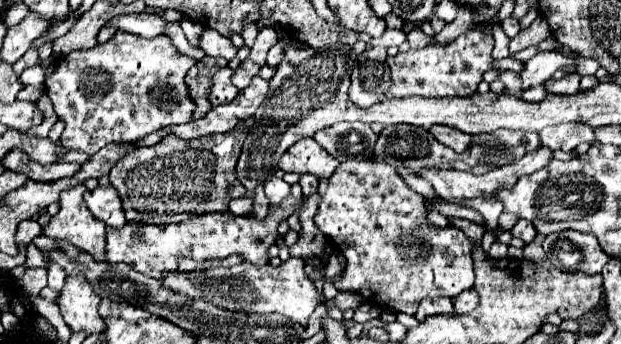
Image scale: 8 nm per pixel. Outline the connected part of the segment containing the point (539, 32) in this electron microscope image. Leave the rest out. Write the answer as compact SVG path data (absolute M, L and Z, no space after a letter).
M536 17L534 23L532 23L528 29L520 31L520 33L510 41L510 53L514 55L514 53L518 53L518 51L522 51L522 49L526 49L526 47L540 45L548 35L550 35L550 29L548 29L546 19L544 19L544 17Z

